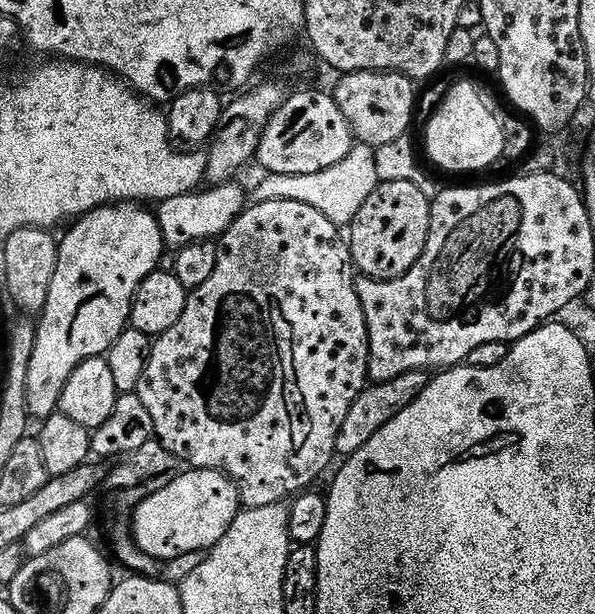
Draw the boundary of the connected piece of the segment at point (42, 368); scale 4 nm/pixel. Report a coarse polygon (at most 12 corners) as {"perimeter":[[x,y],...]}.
{"perimeter":[[107,205],[62,238],[27,368],[47,415],[123,334],[165,253],[156,214]]}

